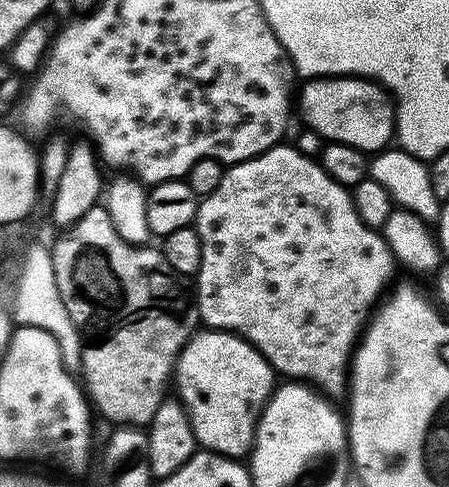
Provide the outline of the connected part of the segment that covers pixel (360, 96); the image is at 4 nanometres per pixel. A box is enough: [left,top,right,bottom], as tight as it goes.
[297,77,395,153]

